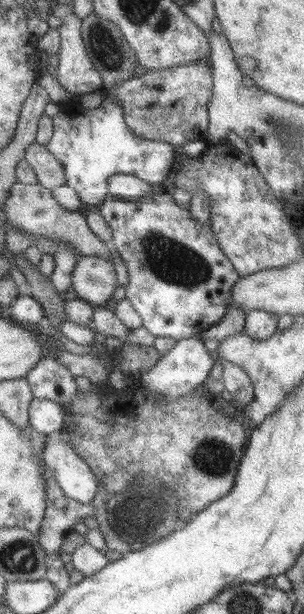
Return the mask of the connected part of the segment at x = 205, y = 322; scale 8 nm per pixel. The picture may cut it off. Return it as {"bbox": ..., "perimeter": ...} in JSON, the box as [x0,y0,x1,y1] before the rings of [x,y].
{"bbox":[97,191,240,341],"perimeter":[[[158,191],[150,197],[128,201],[107,197],[97,209],[109,225],[112,247],[127,269],[124,302],[137,312],[141,326],[152,336],[165,336],[175,341],[194,337],[224,316],[229,304],[229,290],[240,276],[220,251],[209,224],[200,226],[191,218],[187,208],[178,208],[170,194]]]}

